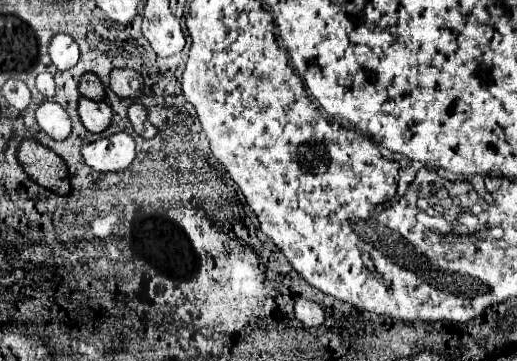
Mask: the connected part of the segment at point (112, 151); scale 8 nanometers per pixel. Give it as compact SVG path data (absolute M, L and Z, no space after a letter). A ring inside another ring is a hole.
M117 132L107 138L99 138L81 148L85 164L97 172L113 172L127 168L135 158L135 142L127 132Z

